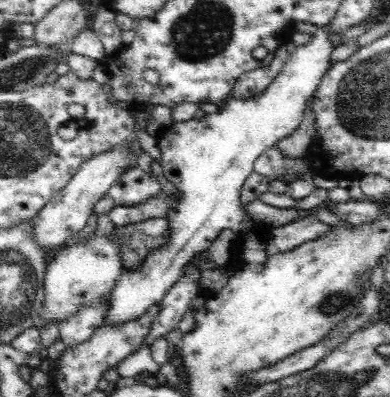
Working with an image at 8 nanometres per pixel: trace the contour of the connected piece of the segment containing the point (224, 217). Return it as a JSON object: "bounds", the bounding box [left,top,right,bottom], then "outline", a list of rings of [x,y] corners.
{"bounds":[102,25,335,327],"outline":[[[329,25],[316,26],[310,40],[295,47],[282,71],[258,97],[244,100],[231,97],[223,109],[204,114],[200,119],[192,117],[160,127],[156,136],[159,163],[164,177],[181,191],[181,200],[167,215],[171,238],[154,255],[144,259],[140,271],[128,270],[116,281],[102,327],[136,321],[148,309],[159,305],[168,289],[183,276],[185,266],[196,255],[206,252],[222,229],[231,229],[237,235],[254,229],[257,223],[240,206],[240,188],[252,173],[256,158],[298,129],[308,99],[332,63],[335,47],[330,34]]]}

